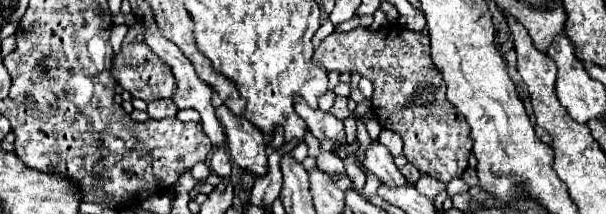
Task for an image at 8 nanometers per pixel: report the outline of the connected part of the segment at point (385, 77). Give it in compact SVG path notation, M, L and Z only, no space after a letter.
M388 25L378 31L364 27L334 31L314 51L312 61L326 71L356 71L374 83L372 111L382 129L402 137L404 155L418 171L442 183L462 177L472 155L470 129L446 99L446 83L430 59L428 35L410 31L404 25Z

